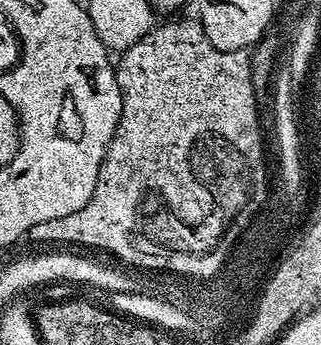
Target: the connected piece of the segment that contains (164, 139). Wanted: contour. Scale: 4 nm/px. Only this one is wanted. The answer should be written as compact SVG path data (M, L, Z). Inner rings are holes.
M194 16L183 17L180 21L167 21L156 24L133 47L118 54L115 65L117 87L121 91L121 119L115 128L113 139L109 143L107 153L97 175L97 183L93 187L93 195L81 211L73 211L73 215L61 215L61 219L49 219L45 223L37 223L37 227L29 227L26 240L40 241L45 247L79 247L91 241L91 251L99 245L107 245L107 249L115 249L115 253L123 253L123 257L131 257L131 267L142 267L146 261L167 261L171 269L187 269L187 273L211 273L219 264L223 253L195 253L195 249L207 249L215 237L219 237L219 229L227 225L227 217L239 209L239 221L248 217L255 209L256 202L263 194L262 165L259 160L259 142L265 137L264 130L259 130L261 112L255 103L253 79L251 78L251 53L246 49L221 51L209 43L209 38Z

